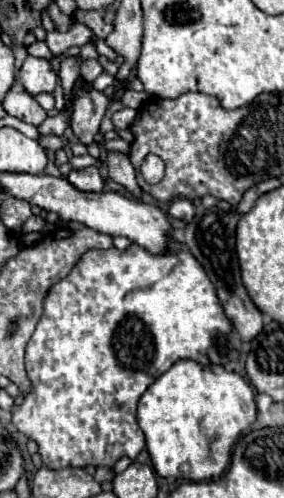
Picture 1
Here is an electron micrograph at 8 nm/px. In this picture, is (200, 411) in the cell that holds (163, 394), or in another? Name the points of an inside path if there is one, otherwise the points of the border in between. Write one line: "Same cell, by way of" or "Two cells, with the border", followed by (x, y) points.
Same cell, by way of (170, 394)

